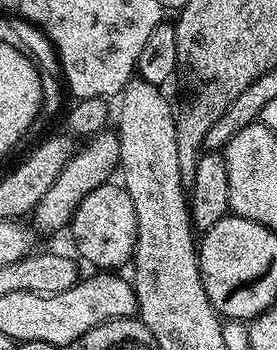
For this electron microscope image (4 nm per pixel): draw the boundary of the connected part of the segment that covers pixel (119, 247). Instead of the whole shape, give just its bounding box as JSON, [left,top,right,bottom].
[71,181,137,269]

